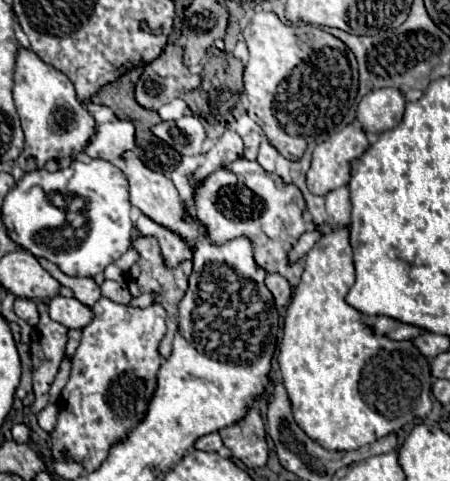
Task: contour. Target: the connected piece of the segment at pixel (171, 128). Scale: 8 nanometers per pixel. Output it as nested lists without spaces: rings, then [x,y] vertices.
[[[183,116],[177,122],[159,122],[153,126],[153,134],[175,148],[179,154],[201,154],[205,130],[195,116]]]

